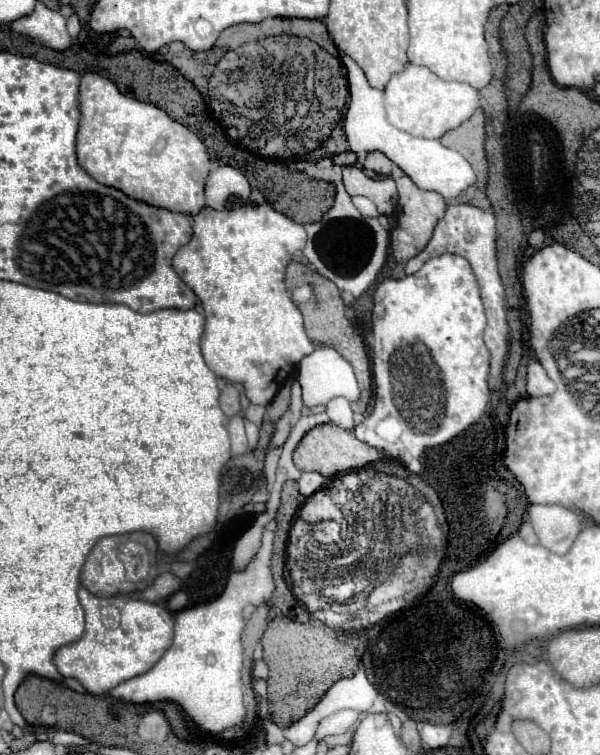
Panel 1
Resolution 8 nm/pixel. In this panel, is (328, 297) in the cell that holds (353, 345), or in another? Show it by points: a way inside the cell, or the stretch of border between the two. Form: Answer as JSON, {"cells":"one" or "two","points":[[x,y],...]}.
{"cells":"one","points":[[338,322]]}

